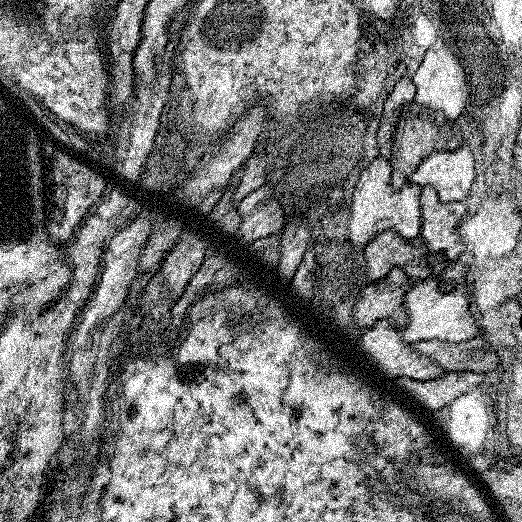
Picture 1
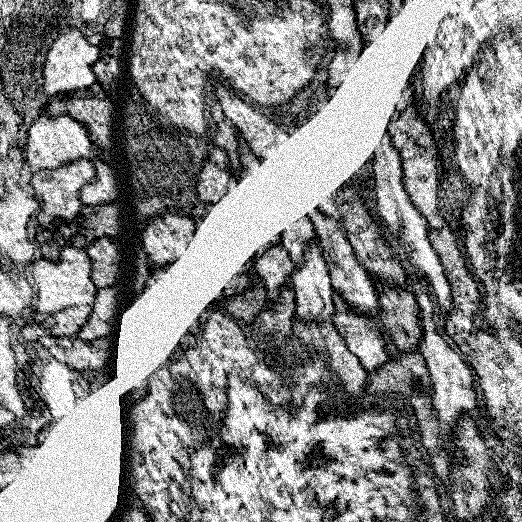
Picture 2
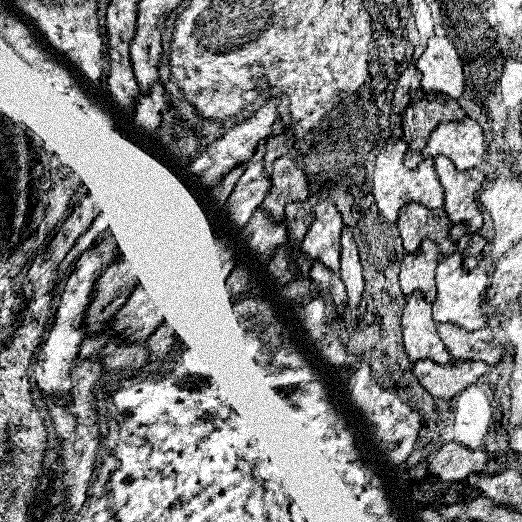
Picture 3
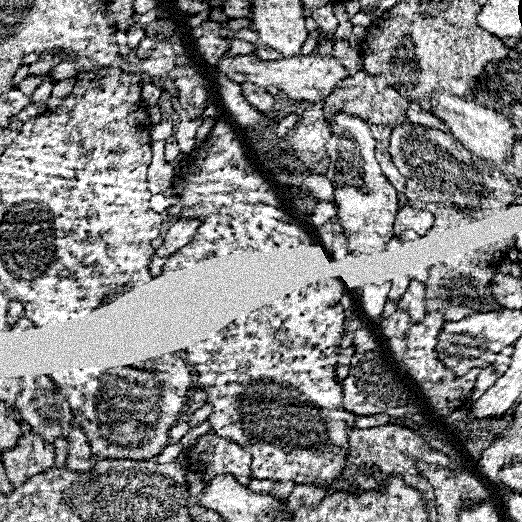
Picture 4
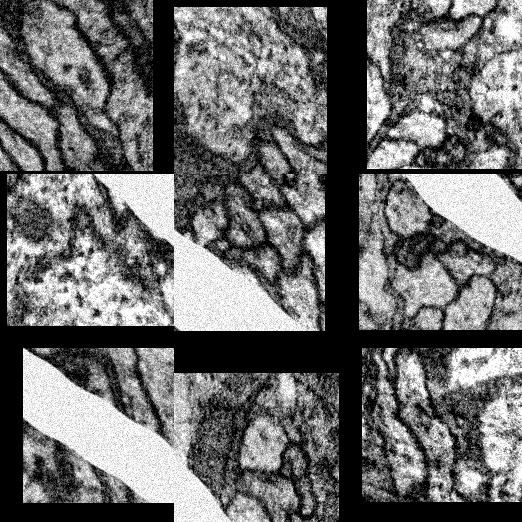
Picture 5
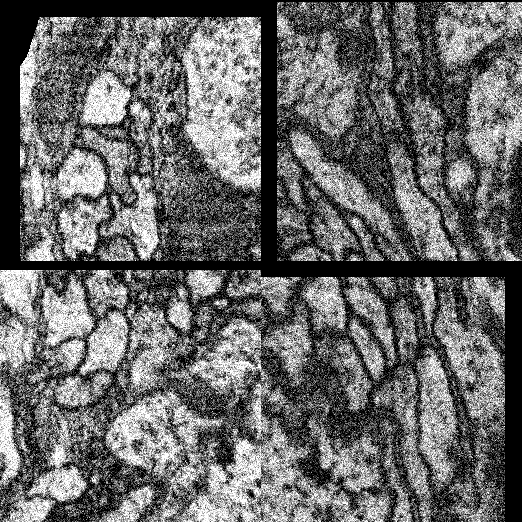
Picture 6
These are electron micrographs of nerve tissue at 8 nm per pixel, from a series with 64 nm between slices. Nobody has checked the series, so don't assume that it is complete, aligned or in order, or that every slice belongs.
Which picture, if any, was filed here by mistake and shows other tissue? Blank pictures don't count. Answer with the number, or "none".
4

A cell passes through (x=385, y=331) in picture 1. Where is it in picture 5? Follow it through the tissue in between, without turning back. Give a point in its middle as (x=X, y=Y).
(x=466, y=318)

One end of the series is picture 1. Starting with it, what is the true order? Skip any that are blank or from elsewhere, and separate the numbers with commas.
1, 3, 2, 6, 5

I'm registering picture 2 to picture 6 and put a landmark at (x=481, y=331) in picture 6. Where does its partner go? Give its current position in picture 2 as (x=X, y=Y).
(x=509, y=334)

